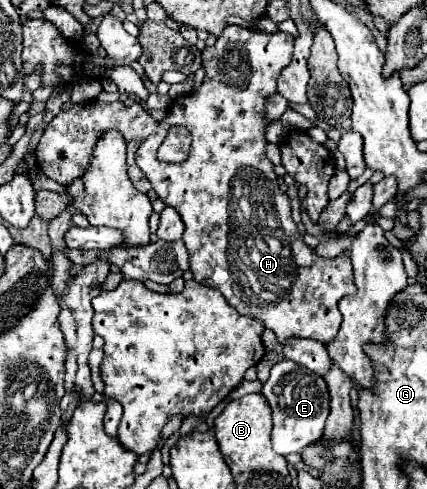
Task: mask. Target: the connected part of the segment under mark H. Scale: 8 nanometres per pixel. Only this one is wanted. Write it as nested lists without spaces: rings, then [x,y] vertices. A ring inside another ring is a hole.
[[[228,25],[222,37],[202,51],[202,65],[206,69],[202,87],[192,95],[172,101],[168,117],[160,121],[158,131],[138,147],[136,163],[158,197],[180,213],[186,227],[182,239],[190,253],[190,271],[196,283],[218,289],[238,313],[260,319],[276,333],[280,345],[292,337],[316,339],[326,345],[336,337],[342,321],[338,301],[344,295],[356,293],[352,261],[348,261],[346,251],[334,259],[320,257],[316,249],[304,243],[290,217],[290,199],[280,193],[278,175],[266,157],[266,127],[270,125],[266,119],[266,101],[278,93],[276,77],[280,77],[280,69],[292,59],[292,45],[294,37],[282,31],[272,35],[240,25]],[[172,125],[182,125],[192,135],[192,149],[184,163],[164,163],[156,159],[156,145],[164,141],[168,127]]]

